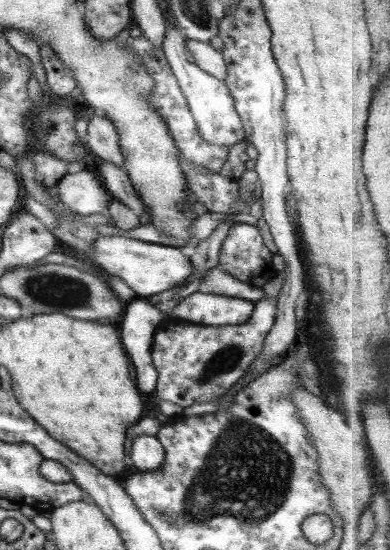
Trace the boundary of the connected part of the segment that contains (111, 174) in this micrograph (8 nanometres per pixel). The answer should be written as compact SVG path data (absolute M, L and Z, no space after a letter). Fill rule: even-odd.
M103 159L98 161L98 169L104 180L104 188L110 192L112 199L124 204L135 216L142 215L144 213L144 206L138 200L136 192L132 190L125 170Z

